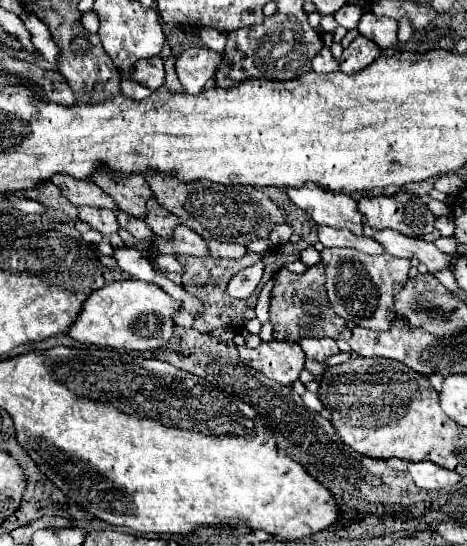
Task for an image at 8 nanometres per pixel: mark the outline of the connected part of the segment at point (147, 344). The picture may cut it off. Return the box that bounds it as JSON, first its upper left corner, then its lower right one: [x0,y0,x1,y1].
[67,279,179,351]

